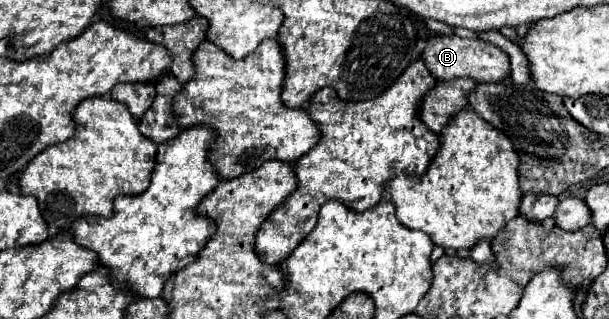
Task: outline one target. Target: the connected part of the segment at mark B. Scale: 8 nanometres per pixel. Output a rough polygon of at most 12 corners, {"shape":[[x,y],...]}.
{"shape":[[433,34],[421,60],[435,80],[501,82],[509,56],[483,40]]}

